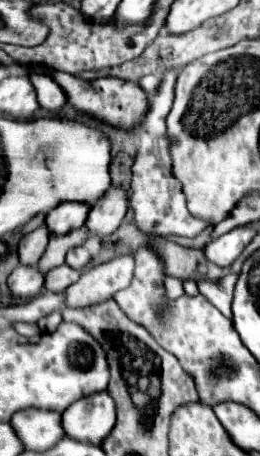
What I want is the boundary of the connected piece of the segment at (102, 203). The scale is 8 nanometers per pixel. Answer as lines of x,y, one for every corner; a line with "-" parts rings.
110,188
96,202
96,206
92,206
86,220
86,228
96,236
104,238
122,224
126,212
128,212
128,192
124,188

